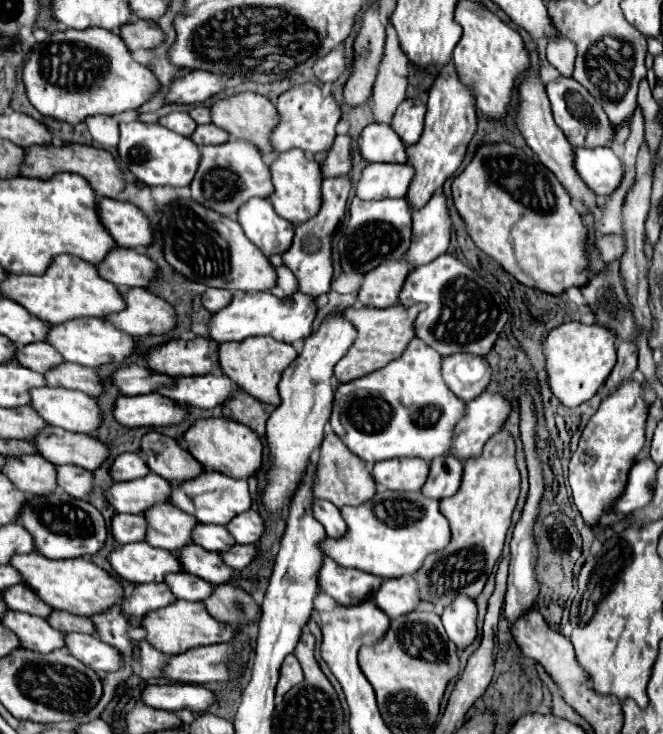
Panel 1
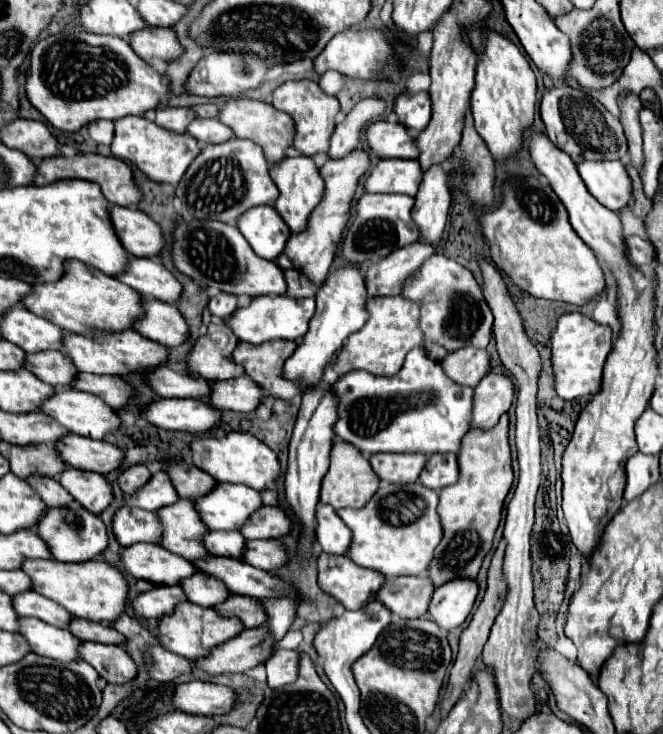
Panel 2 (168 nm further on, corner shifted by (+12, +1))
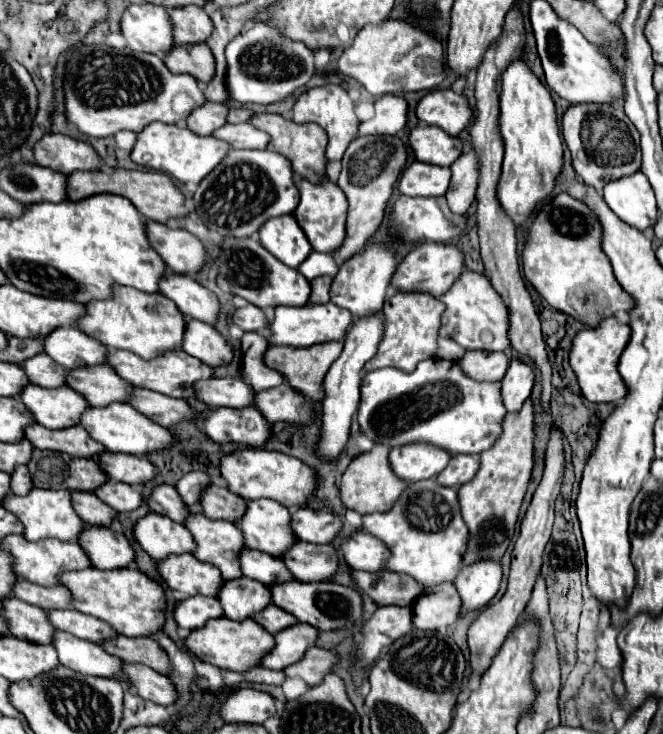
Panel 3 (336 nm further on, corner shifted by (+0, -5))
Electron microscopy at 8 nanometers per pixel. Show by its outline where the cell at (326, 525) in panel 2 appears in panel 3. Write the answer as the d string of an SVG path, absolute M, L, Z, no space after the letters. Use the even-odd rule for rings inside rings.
M356 532L342 544L342 554L350 568L366 570L366 572L380 572L386 568L386 560L390 558L386 544L380 544L368 532Z

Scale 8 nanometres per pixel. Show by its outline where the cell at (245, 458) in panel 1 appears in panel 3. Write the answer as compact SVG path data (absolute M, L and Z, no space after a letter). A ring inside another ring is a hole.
M242 448L226 456L220 464L222 476L228 482L228 490L236 492L244 500L260 500L260 498L270 498L286 508L300 508L306 506L312 494L318 488L318 478L316 472L300 462L294 456L286 456L280 452L272 450L260 450L260 448Z

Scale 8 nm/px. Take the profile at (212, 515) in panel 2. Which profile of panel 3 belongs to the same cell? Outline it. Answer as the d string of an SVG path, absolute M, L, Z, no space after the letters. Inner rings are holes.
M262 498L262 500L248 500L248 510L240 518L240 522L236 522L236 526L242 530L244 542L246 542L248 548L266 552L270 556L278 556L280 558L298 542L296 534L292 532L288 508L282 506L280 502L274 502L274 500L266 500L266 498Z

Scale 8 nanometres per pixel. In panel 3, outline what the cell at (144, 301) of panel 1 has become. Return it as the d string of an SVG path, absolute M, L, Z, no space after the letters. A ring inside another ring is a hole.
M188 318L186 322L182 350L208 366L228 366L234 356L232 346L214 326L194 318Z

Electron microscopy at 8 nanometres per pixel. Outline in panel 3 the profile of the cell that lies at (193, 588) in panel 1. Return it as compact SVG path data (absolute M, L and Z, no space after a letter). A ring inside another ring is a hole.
M240 578L222 586L218 600L230 620L246 620L262 612L272 602L272 592L258 580Z

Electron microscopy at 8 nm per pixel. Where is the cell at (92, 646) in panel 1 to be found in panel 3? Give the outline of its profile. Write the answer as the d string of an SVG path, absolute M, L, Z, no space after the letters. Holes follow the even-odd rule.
M124 664L124 676L130 688L160 706L170 706L178 700L178 692L168 676L144 668L142 664Z

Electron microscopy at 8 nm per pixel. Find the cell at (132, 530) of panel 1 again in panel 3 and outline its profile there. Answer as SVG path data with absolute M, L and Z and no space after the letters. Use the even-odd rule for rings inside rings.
M154 512L136 522L134 536L154 560L164 560L172 554L194 552L196 548L196 542L184 524Z

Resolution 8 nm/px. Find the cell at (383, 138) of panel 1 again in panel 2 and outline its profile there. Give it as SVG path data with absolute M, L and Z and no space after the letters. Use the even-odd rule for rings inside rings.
M372 122L366 128L366 144L376 158L418 158L414 138L398 122Z

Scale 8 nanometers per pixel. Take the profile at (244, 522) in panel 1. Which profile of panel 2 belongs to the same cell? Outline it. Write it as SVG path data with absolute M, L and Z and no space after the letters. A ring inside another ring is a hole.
M262 506L240 526L240 534L246 540L280 538L288 532L290 532L290 520L276 506Z

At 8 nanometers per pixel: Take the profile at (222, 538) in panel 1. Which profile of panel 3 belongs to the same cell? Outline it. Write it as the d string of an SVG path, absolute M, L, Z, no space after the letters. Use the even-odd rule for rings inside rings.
M246 548L240 556L240 564L242 564L244 576L260 580L262 584L268 584L268 586L294 580L294 576L288 572L282 558L274 558L264 552L258 552L258 550Z

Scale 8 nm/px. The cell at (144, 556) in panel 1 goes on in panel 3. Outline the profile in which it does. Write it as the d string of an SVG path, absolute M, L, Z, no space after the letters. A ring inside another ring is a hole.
M192 554L168 556L158 562L158 570L162 580L178 592L186 592L188 596L216 596L224 578L220 570L208 562L196 560Z

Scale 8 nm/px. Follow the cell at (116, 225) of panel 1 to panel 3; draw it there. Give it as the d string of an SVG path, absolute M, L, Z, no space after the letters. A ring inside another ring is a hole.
M148 222L148 238L174 274L198 274L206 264L204 244L182 228Z

